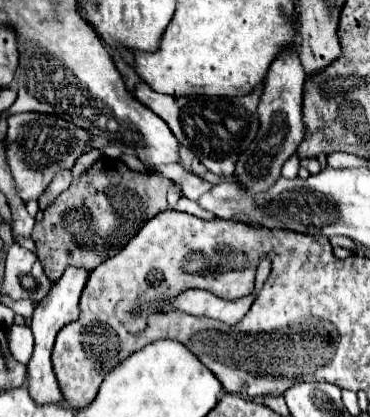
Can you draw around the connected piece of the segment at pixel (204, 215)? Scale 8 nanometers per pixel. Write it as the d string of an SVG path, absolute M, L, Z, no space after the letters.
M185 199L185 211L183 211L183 213L191 213L191 215L201 217L201 219L215 219L213 213L209 213L209 211L205 211L205 209L199 209L197 203L191 201L191 199Z

